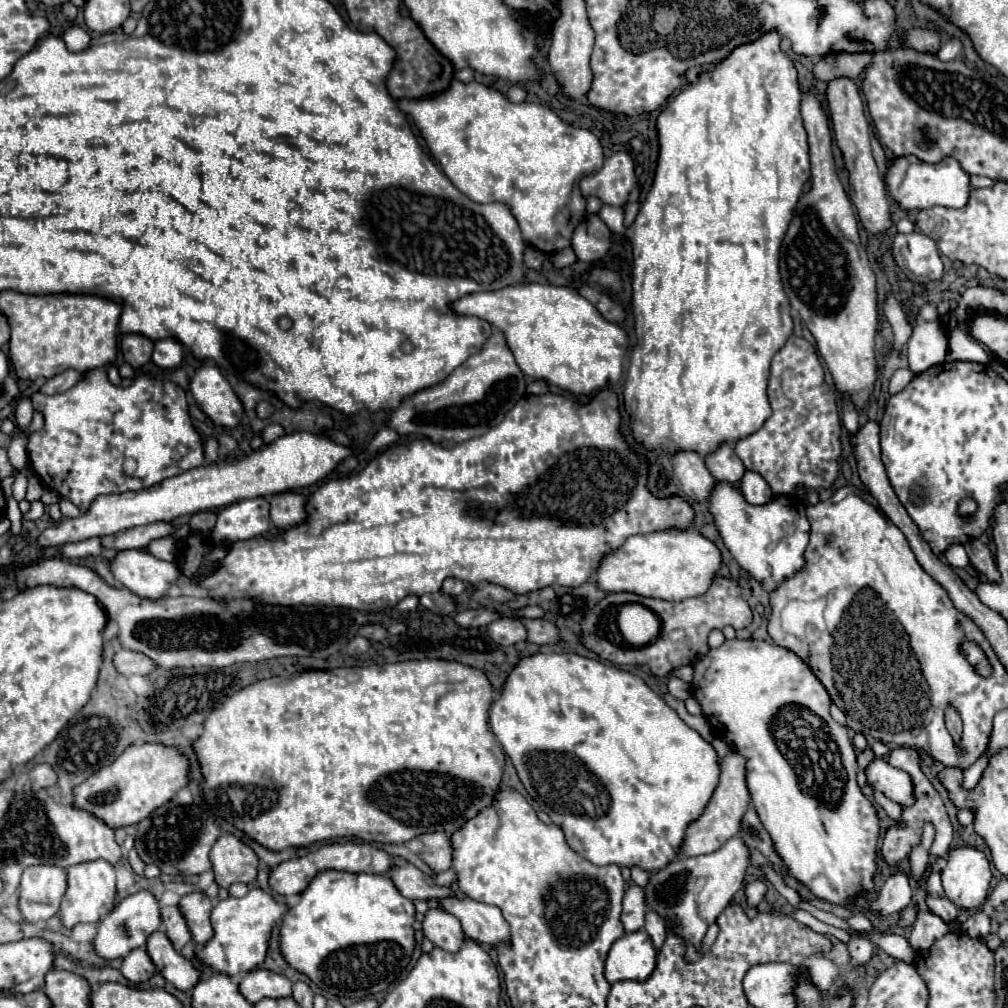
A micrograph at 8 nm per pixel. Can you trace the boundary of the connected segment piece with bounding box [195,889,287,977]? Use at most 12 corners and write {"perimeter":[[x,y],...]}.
{"perimeter":[[251,889],[211,911],[195,957],[229,977],[259,967],[285,905]]}

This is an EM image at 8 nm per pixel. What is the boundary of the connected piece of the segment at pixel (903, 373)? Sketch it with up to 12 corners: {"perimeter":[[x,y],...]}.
{"perimeter":[[899,369],[891,377],[889,393],[901,391],[915,373]]}

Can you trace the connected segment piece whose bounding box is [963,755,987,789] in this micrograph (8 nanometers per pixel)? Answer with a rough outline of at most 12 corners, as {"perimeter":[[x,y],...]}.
{"perimeter":[[987,755],[979,759],[965,771],[963,785],[971,789],[977,785],[985,765]]}

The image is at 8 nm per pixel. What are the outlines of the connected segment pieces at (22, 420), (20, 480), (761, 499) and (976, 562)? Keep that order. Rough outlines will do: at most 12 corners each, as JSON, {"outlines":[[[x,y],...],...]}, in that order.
{"outlines":[[[21,399],[15,409],[17,427],[27,431],[33,407],[29,399]],[[17,473],[13,481],[13,498],[17,502],[25,499],[27,477]],[[755,471],[741,479],[743,497],[763,505],[773,497],[767,481]],[[965,543],[971,565],[989,581],[1001,581],[999,569],[985,543]]]}

